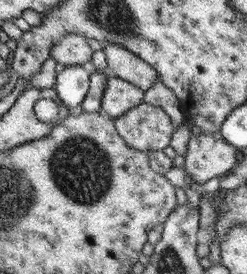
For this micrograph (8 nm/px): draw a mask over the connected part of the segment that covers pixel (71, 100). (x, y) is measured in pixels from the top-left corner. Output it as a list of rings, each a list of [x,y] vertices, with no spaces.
[[[82,66],[63,67],[56,71],[54,90],[61,102],[71,111],[78,111],[88,91],[89,74]]]

